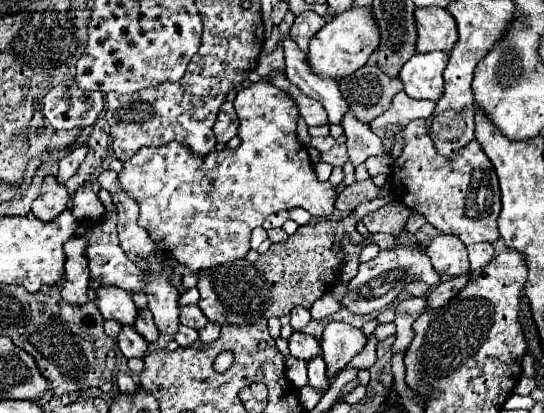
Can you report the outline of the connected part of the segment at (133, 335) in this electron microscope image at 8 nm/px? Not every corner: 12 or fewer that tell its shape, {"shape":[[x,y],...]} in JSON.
{"shape":[[123,326],[117,344],[125,358],[143,358],[147,340]]}

